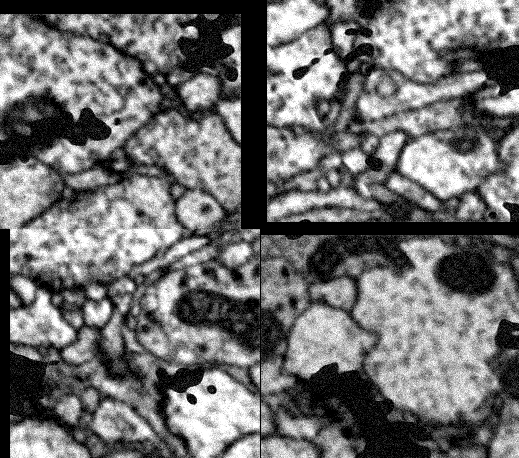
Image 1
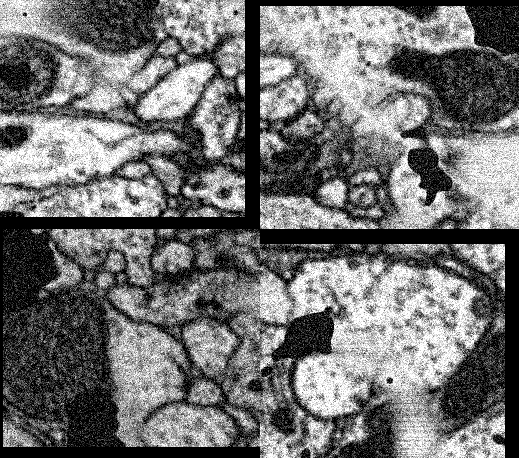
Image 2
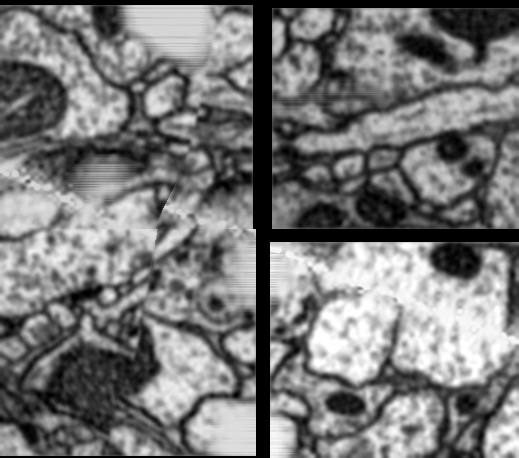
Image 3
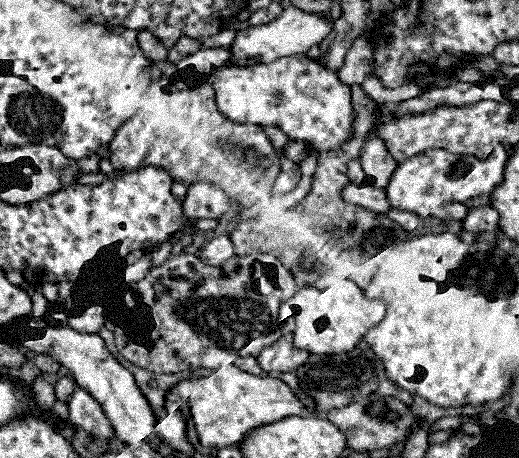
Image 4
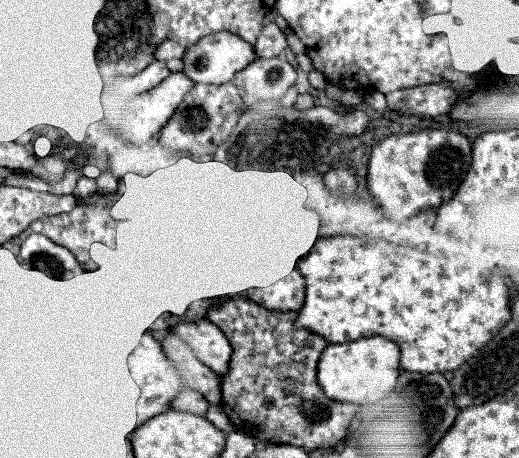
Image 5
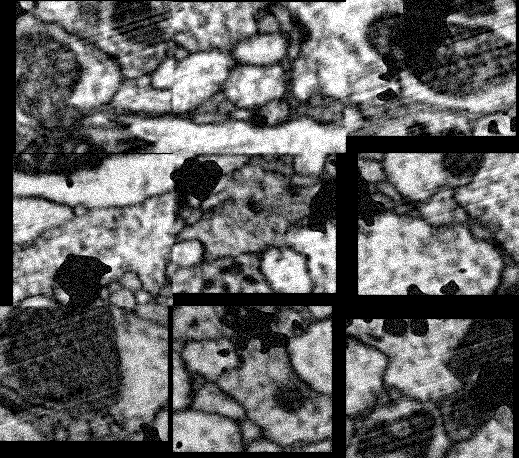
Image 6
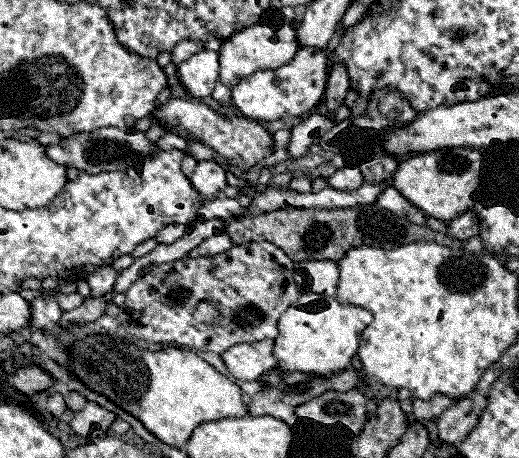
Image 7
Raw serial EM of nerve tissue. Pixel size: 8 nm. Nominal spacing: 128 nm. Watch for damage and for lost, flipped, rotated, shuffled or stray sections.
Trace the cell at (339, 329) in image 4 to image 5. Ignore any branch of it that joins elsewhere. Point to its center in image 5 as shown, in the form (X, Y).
(362, 372)

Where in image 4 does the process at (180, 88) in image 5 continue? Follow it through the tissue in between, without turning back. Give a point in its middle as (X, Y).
(295, 32)

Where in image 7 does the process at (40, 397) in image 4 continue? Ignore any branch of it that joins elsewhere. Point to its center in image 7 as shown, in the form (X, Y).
(56, 405)

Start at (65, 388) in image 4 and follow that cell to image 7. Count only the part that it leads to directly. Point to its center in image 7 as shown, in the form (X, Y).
(75, 401)

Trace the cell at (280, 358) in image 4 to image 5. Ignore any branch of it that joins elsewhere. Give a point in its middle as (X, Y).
(208, 344)

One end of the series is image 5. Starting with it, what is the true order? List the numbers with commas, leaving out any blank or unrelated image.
5, 2, 6, 3, 7, 1, 4

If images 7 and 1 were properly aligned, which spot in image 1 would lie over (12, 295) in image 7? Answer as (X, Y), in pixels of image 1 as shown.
(30, 307)

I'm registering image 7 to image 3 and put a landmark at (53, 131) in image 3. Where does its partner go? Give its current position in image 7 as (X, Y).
(75, 112)

